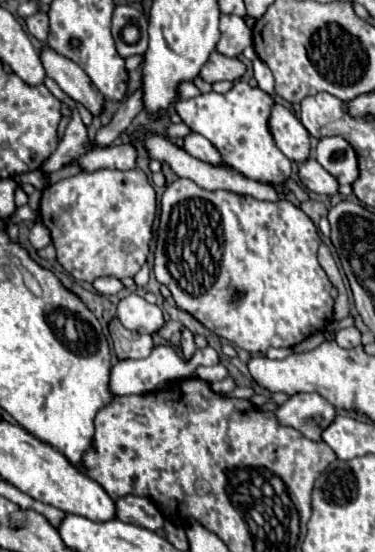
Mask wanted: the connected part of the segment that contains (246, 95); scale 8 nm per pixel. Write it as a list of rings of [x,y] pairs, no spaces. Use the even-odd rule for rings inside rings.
[[[236,81],[234,87],[224,95],[214,93],[214,91],[202,93],[202,95],[188,99],[188,101],[176,101],[174,109],[182,117],[182,121],[190,127],[190,131],[204,135],[218,149],[224,163],[234,165],[234,169],[240,171],[244,177],[254,179],[254,181],[262,181],[262,183],[284,183],[290,177],[292,161],[276,147],[276,143],[270,135],[268,117],[270,117],[272,105],[274,105],[274,99],[268,93],[264,93],[258,87],[250,87],[246,81]]]

